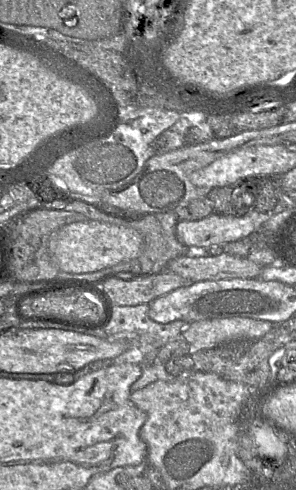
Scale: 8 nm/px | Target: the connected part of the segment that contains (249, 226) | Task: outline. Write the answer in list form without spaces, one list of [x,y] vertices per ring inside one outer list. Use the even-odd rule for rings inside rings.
[[[213,212],[199,220],[179,220],[176,225],[176,236],[189,252],[236,241],[253,232],[256,232],[255,221],[249,214],[232,216]]]

